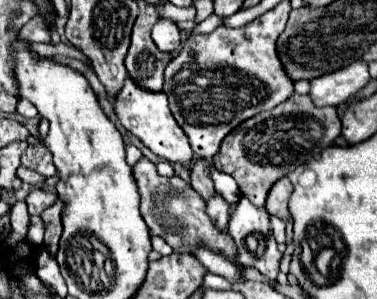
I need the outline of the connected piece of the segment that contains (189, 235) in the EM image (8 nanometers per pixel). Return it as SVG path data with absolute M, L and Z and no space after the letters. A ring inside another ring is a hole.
M142 157L134 167L134 179L138 183L140 195L142 195L142 217L150 229L152 235L162 237L176 253L186 253L196 247L196 243L206 243L206 247L212 247L212 251L224 251L228 259L236 259L236 245L232 239L228 239L226 231L220 231L214 223L210 223L206 213L206 201L190 187L190 183L182 181L180 177L162 177L156 171L156 165ZM160 199L166 203L166 207L160 209Z

